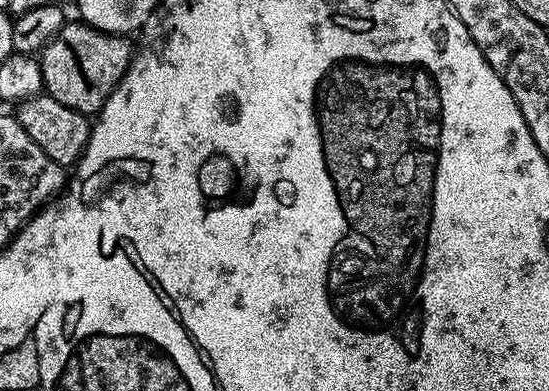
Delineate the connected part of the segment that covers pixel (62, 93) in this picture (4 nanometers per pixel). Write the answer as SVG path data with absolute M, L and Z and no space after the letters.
M84 22L66 23L55 39L50 40L39 53L43 70L44 91L55 102L71 106L86 114L96 114L113 93L113 87L124 78L129 63L133 61L135 44L128 35L100 32Z

